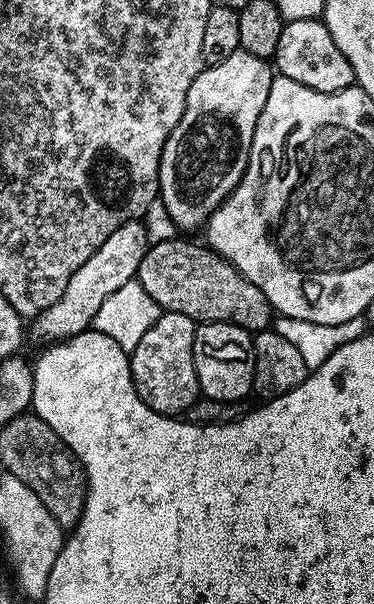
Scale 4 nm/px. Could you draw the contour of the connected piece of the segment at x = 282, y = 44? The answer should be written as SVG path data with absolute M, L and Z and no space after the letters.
M320 19L285 22L282 37L278 37L274 67L279 74L290 77L290 81L298 81L322 93L341 91L354 83L350 61L346 61L342 49L334 45L334 37L330 37Z

